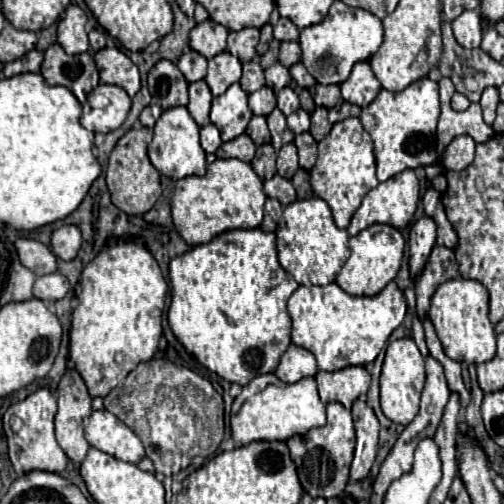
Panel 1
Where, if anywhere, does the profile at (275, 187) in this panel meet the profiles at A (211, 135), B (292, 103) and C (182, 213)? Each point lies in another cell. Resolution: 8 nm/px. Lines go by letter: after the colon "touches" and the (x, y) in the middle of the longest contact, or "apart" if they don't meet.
A: apart
B: apart
C: touches (264, 190)

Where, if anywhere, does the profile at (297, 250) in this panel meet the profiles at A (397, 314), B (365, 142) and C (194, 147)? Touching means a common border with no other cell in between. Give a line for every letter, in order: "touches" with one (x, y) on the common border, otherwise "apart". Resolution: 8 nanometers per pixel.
A: touches (317, 285)
B: touches (330, 211)
C: apart

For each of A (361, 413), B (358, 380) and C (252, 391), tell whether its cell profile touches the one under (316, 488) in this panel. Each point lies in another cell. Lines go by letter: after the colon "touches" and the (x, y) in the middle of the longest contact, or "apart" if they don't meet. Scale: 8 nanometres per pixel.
A: touches (354, 448)
B: touches (339, 404)
C: touches (313, 427)

